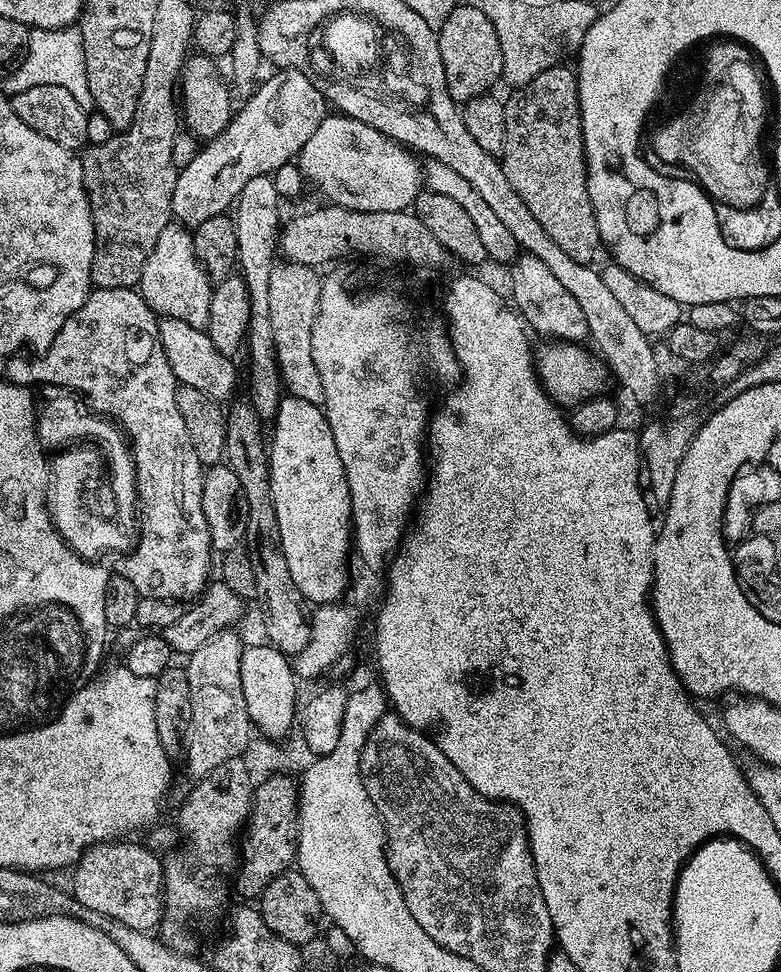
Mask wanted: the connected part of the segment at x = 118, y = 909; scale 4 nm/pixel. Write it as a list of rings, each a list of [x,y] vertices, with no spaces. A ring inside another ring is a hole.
[[[128,842],[94,844],[81,853],[72,872],[71,895],[83,908],[117,920],[139,932],[152,932],[164,912],[164,865],[151,848]]]

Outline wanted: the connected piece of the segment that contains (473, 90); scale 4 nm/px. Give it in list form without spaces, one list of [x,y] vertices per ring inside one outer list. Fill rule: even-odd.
[[[472,4],[457,6],[438,31],[438,64],[442,69],[442,84],[457,102],[485,95],[491,89],[488,87],[502,77],[502,46],[498,46],[494,22],[486,18],[483,8]]]

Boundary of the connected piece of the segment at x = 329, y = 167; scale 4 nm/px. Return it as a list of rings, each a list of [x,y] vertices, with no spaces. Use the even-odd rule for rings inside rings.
[[[328,114],[325,115],[324,121],[318,126],[318,130],[314,130],[314,134],[310,134],[310,139],[306,141],[306,146],[302,146],[298,157],[298,167],[300,175],[304,177],[305,181],[307,181],[309,185],[313,184],[313,186],[325,196],[324,200],[331,202],[333,205],[356,212],[390,212],[411,209],[413,205],[415,205],[417,194],[422,191],[422,164],[419,159],[416,161],[415,158],[417,159],[407,147],[396,143],[395,140],[387,137],[384,133],[380,133],[373,126],[368,126],[364,122],[356,121],[350,116]]]

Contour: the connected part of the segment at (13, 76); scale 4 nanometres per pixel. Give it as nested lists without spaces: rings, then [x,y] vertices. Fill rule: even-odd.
[[[38,28],[28,33],[28,53],[13,72],[3,77],[3,91],[15,94],[30,90],[30,86],[62,86],[74,94],[78,106],[85,110],[93,107],[90,84],[86,78],[86,59],[83,57],[83,42],[79,31],[70,28]]]

